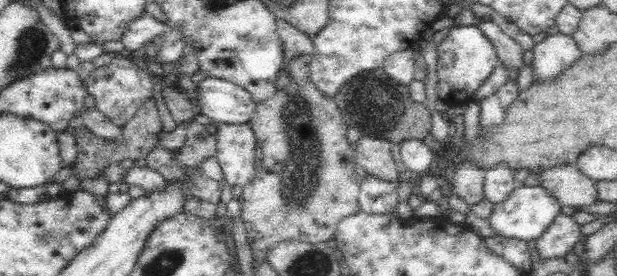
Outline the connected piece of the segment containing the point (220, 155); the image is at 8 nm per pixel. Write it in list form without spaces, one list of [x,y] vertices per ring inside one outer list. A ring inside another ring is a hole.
[[[249,123],[217,125],[215,159],[225,181],[234,188],[245,188],[255,177],[256,136]]]

